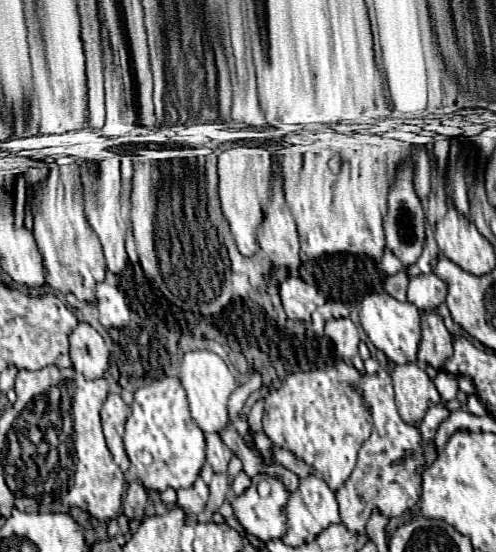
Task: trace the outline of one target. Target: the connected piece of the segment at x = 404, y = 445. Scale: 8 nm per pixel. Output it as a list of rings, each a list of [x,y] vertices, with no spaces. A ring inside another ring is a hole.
[[[380,369],[378,375],[362,375],[362,381],[360,381],[360,391],[362,395],[366,397],[366,403],[368,403],[368,409],[372,413],[372,421],[374,421],[374,429],[372,429],[372,435],[368,441],[364,441],[364,445],[360,447],[358,451],[358,463],[356,463],[356,469],[352,471],[352,475],[348,477],[348,481],[344,483],[344,487],[340,491],[336,491],[336,499],[338,499],[338,505],[340,505],[340,517],[342,517],[342,523],[352,529],[352,531],[364,531],[366,529],[366,523],[372,515],[372,509],[378,507],[386,517],[396,517],[396,515],[402,515],[404,511],[408,511],[410,507],[416,505],[416,501],[420,499],[420,475],[418,475],[418,467],[424,465],[424,447],[420,445],[420,433],[418,433],[418,427],[412,427],[412,425],[406,425],[400,415],[398,415],[398,407],[394,403],[394,387],[392,387],[392,379],[390,375],[386,373],[386,369]],[[408,449],[414,449],[416,453],[410,457],[410,459],[404,459],[400,463],[394,463],[398,459],[402,459],[406,455]]]

